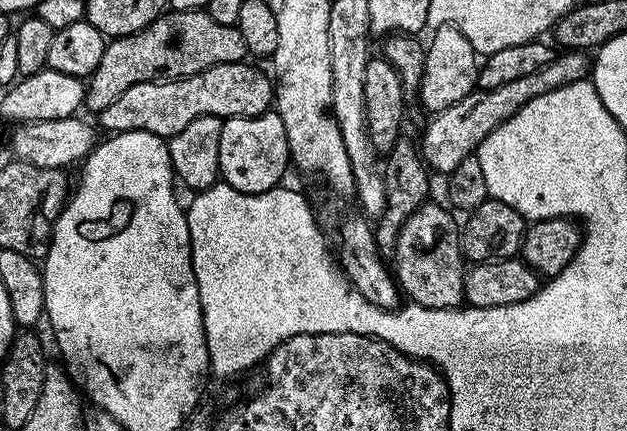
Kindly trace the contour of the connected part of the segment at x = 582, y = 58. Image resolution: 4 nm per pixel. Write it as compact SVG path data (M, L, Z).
M562 50L554 54L553 60L543 69L537 69L535 73L527 73L527 77L519 77L516 81L510 81L507 85L499 85L499 89L487 89L486 91L475 89L463 101L455 101L447 109L436 112L433 119L425 127L425 132L419 138L419 150L430 172L438 171L441 177L448 177L469 155L476 152L478 145L485 141L492 131L499 129L503 121L515 117L527 101L535 97L541 97L543 93L551 93L563 85L578 83L586 78L591 71L591 59L584 51Z

